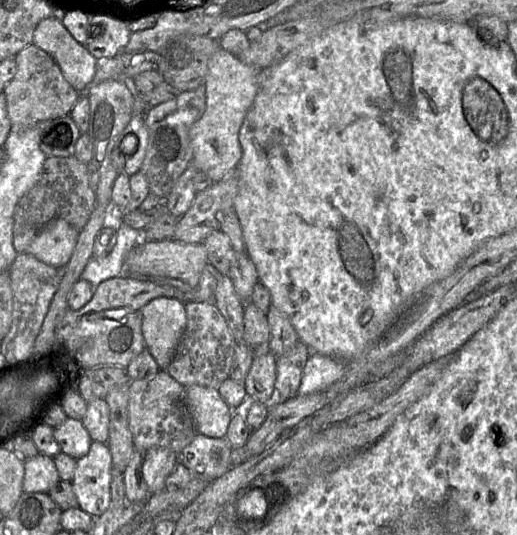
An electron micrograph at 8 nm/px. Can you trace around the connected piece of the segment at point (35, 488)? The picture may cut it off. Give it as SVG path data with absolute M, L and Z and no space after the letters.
M41 453L24 459L24 469L25 493L48 493L61 480L54 459Z

